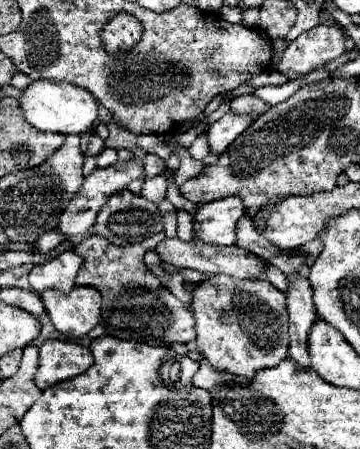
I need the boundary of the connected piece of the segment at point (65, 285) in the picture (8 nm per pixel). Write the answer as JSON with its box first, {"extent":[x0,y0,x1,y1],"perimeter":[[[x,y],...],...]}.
{"extent":[30,247,84,293],"perimeter":[[[68,247],[64,253],[60,253],[52,261],[34,265],[30,271],[30,285],[36,293],[44,293],[46,289],[68,293],[76,285],[74,281],[82,263],[84,263],[82,257],[74,253],[72,247]]]}

